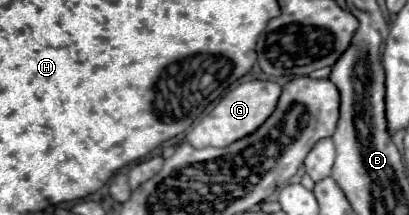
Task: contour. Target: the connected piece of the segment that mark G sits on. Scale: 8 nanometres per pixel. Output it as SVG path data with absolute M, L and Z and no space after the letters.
M246 81L234 85L216 102L211 111L204 109L192 123L192 130L186 135L188 143L192 143L194 147L228 147L236 139L250 135L274 111L280 91L282 87L274 81Z

